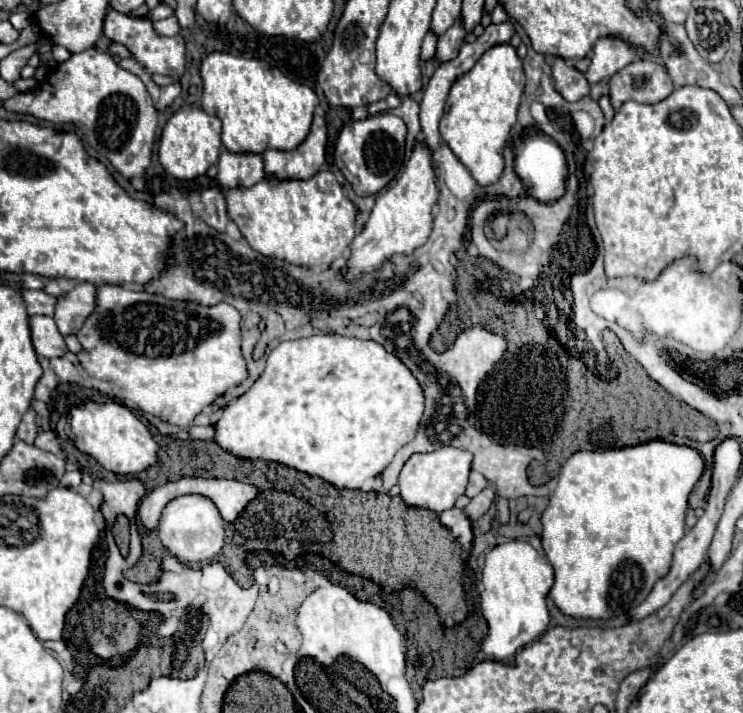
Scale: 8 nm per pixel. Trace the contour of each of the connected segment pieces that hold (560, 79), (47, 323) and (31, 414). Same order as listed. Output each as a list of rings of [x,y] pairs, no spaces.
[[[558,58],[556,64],[552,66],[552,80],[556,92],[560,92],[566,102],[576,102],[588,96],[590,92],[590,84],[586,82],[584,74],[574,70],[574,66],[568,66],[566,60],[562,58]]]
[[[32,316],[30,318],[30,330],[32,330],[32,344],[40,356],[52,360],[52,358],[64,356],[68,352],[54,318]]]
[[[30,408],[18,426],[16,438],[24,440],[26,444],[34,444],[34,438],[36,438],[36,422],[34,420],[36,420],[36,412],[34,412],[34,408]]]

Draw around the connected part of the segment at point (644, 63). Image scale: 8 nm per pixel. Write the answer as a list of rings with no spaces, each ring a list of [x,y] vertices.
[[[640,58],[610,78],[610,102],[618,110],[626,100],[656,104],[672,94],[674,86],[666,68],[654,60]]]

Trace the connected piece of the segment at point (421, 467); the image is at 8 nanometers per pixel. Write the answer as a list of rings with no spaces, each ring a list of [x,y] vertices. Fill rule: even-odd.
[[[442,446],[428,454],[412,454],[398,476],[398,488],[402,500],[408,506],[432,510],[438,514],[452,508],[458,496],[462,496],[466,490],[470,462],[472,462],[472,454],[454,446]]]

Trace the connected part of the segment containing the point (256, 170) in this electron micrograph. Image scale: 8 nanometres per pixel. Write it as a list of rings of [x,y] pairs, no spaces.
[[[224,150],[218,160],[218,186],[222,190],[230,188],[250,188],[264,178],[262,156],[258,154],[232,154]]]

